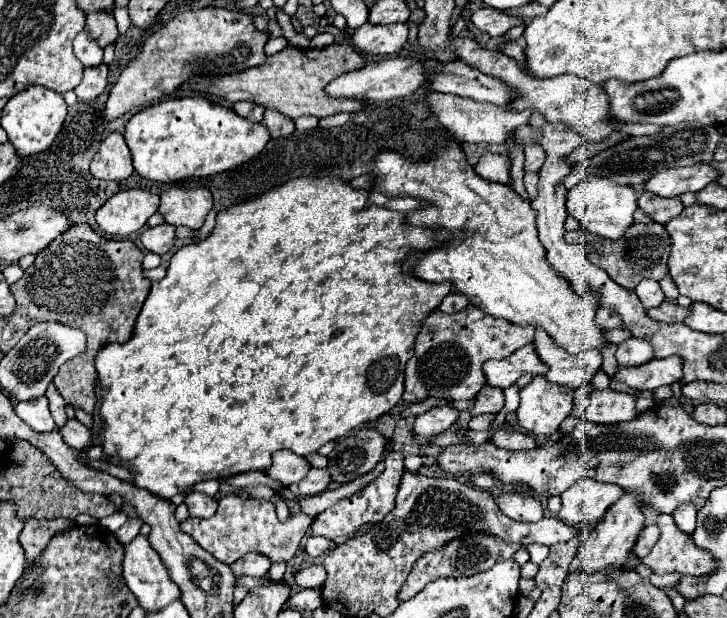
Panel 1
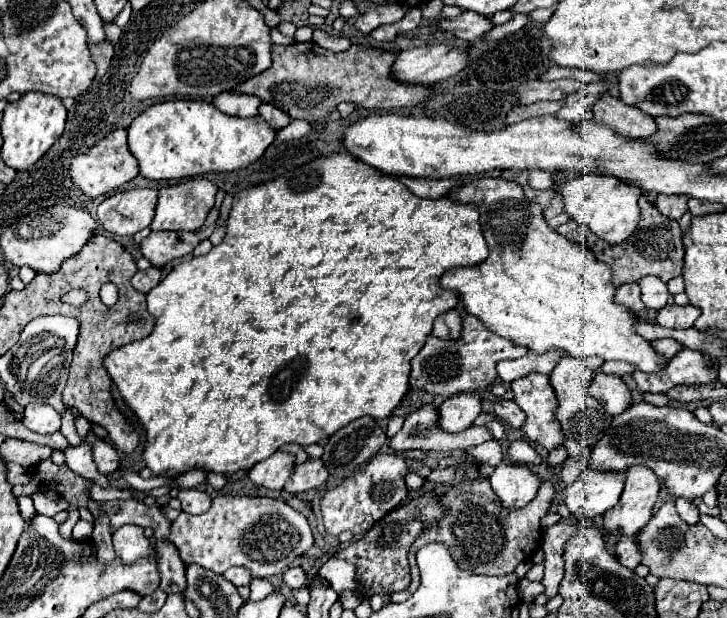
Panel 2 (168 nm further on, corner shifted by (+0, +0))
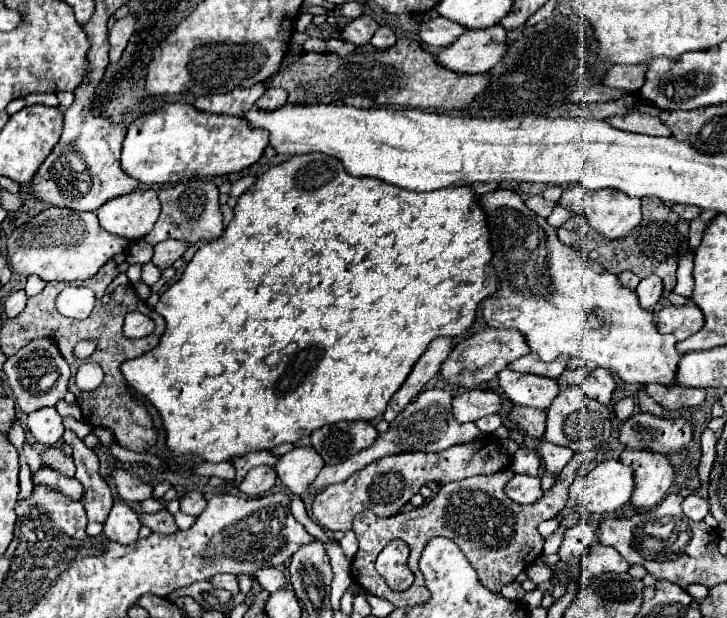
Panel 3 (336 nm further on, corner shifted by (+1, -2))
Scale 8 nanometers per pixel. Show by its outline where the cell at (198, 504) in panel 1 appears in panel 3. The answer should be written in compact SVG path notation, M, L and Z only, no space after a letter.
M190 492L180 498L180 512L184 512L184 514L198 516L198 514L202 514L204 508L206 508L206 500L200 492Z

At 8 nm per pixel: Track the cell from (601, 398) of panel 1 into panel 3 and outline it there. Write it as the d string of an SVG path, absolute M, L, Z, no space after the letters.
M590 368L586 380L582 382L582 390L588 398L594 398L602 404L608 404L612 398L612 392L616 388L614 376L604 368Z

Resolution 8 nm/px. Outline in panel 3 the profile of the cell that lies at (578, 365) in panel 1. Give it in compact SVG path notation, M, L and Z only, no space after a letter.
M570 386L554 398L548 410L548 422L544 432L546 442L580 452L580 450L598 448L608 436L610 436L610 410L604 404L586 398L580 386Z

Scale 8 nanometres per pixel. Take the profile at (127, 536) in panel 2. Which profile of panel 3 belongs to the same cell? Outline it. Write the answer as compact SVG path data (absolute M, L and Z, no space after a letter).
M116 500L110 510L110 516L104 522L104 534L120 544L132 544L138 540L138 530L140 530L138 514L128 504Z

